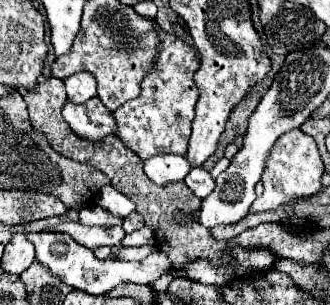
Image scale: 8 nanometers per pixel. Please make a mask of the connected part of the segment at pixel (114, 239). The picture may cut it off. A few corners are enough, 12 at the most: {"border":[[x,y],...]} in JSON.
{"border":[[59,222],[53,232],[65,232],[75,242],[95,250],[119,246],[121,226],[83,226]]}

